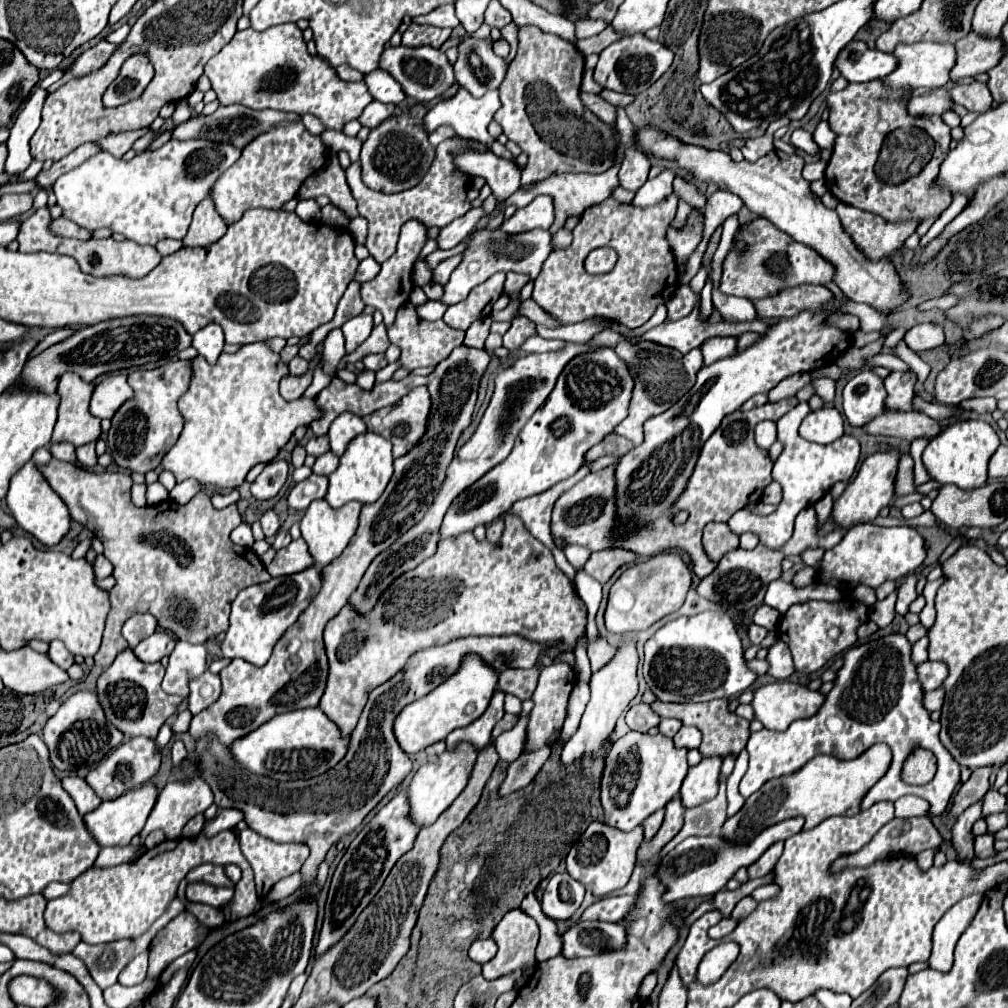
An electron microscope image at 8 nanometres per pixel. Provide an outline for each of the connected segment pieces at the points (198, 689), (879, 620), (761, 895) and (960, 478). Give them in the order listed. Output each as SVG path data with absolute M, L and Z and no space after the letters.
M209 670L205 674L201 674L199 680L191 680L189 688L191 688L191 694L189 694L187 710L191 714L199 714L205 706L213 704L217 700L217 696L221 694L219 676L211 674Z
M902 576L895 581L895 592L893 594L889 594L885 600L881 600L881 602L875 602L873 606L871 606L871 612L869 612L869 620L873 620L879 628L885 628L885 626L889 626L891 624L891 620L895 618L895 600L897 600L897 588L899 588L903 579L906 577Z
M767 884L767 886L759 886L751 896L753 896L757 902L763 902L763 900L769 900L769 898L777 896L777 892L779 892L779 886Z
M953 420L943 432L933 438L925 452L923 464L929 472L929 478L939 484L955 484L963 490L975 490L987 482L987 464L999 446L999 436L995 430L981 420Z

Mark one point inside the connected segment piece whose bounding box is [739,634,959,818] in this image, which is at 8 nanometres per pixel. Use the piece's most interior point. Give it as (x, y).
(877, 695)

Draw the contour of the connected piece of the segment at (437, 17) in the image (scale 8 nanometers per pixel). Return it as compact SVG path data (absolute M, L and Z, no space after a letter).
M453 4L439 6L437 10L433 10L433 12L425 14L425 16L412 18L412 21L418 24L433 24L433 26L441 26L441 28L455 28L459 24Z

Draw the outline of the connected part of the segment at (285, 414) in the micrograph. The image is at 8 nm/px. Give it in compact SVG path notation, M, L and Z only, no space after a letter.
M255 342L249 346L239 348L235 354L221 354L217 364L207 364L203 356L197 356L191 360L191 382L187 392L181 396L179 410L185 418L185 428L177 440L177 444L165 454L161 466L165 470L171 470L177 478L177 482L183 482L187 478L195 478L201 484L213 484L219 488L233 490L239 484L243 484L243 478L247 472L263 462L269 464L279 450L289 442L295 428L309 426L313 420L321 418L321 410L315 400L299 400L299 402L287 402L279 394L279 382L287 376L289 368L281 362L279 354L275 354L269 344Z

